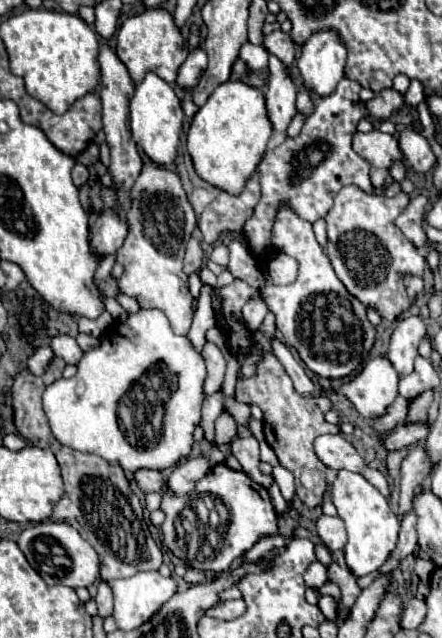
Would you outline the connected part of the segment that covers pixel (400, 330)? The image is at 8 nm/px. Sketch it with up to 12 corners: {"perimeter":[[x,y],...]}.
{"perimeter":[[403,317],[391,335],[387,359],[399,377],[413,373],[425,337],[421,317]]}

